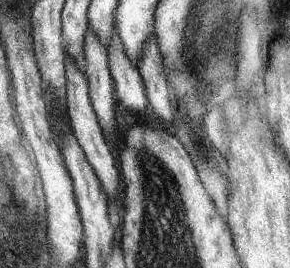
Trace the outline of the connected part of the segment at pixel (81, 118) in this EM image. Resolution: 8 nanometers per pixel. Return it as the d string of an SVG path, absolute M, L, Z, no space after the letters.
M66 54L65 58L65 76L67 79L67 92L65 94L67 96L66 114L71 122L71 130L73 130L75 138L77 138L77 142L81 144L81 148L83 148L89 164L93 166L93 170L95 170L95 174L99 178L101 188L105 190L107 198L115 200L119 194L117 191L119 190L119 170L115 166L115 158L113 158L113 154L111 154L111 150L107 146L107 140L105 140L105 136L103 135L102 127L97 120L95 110L93 110L89 96L88 80L84 74L84 70L69 54Z

